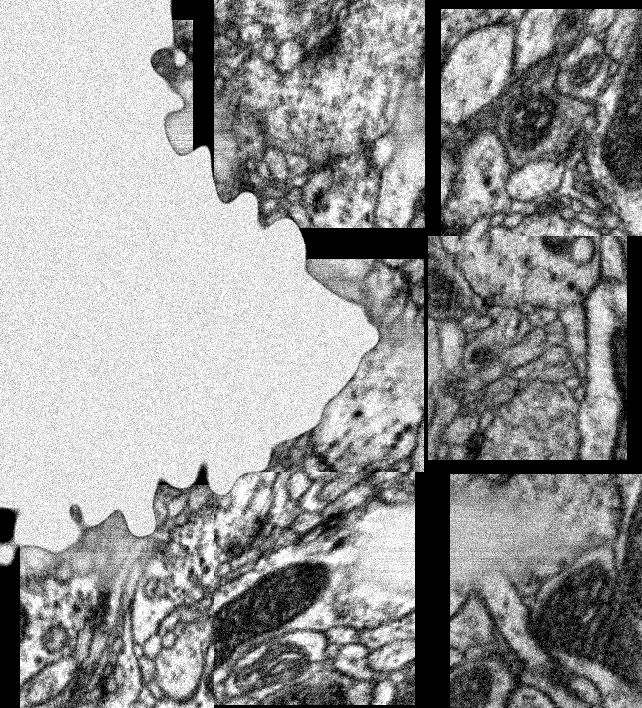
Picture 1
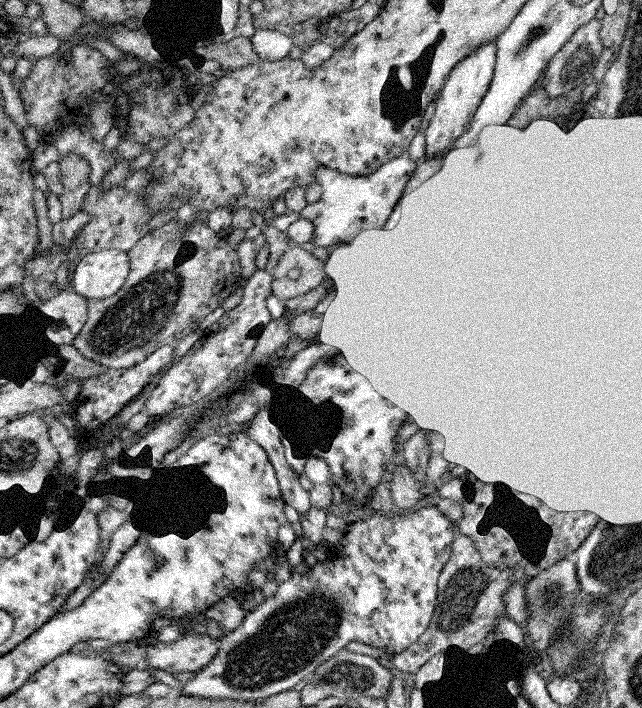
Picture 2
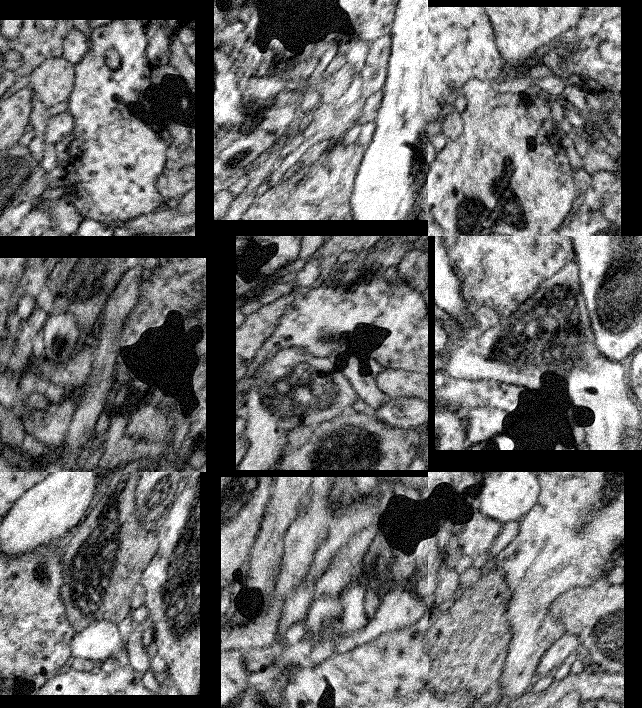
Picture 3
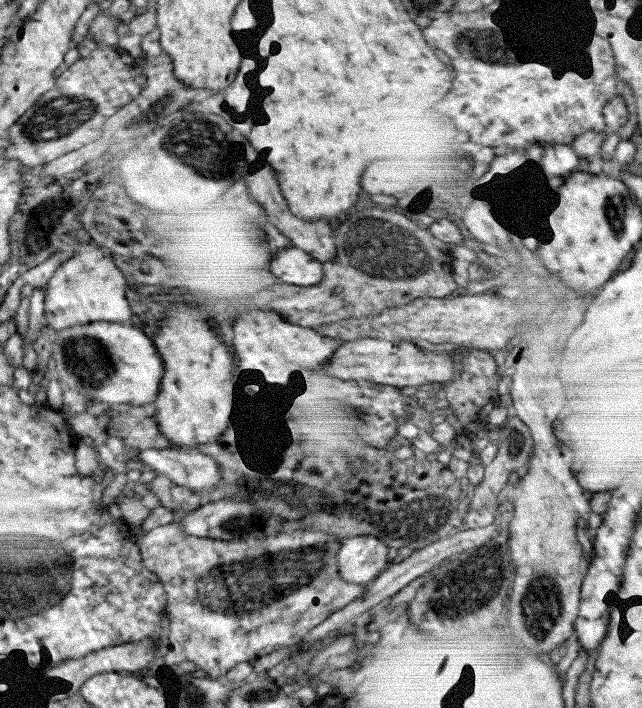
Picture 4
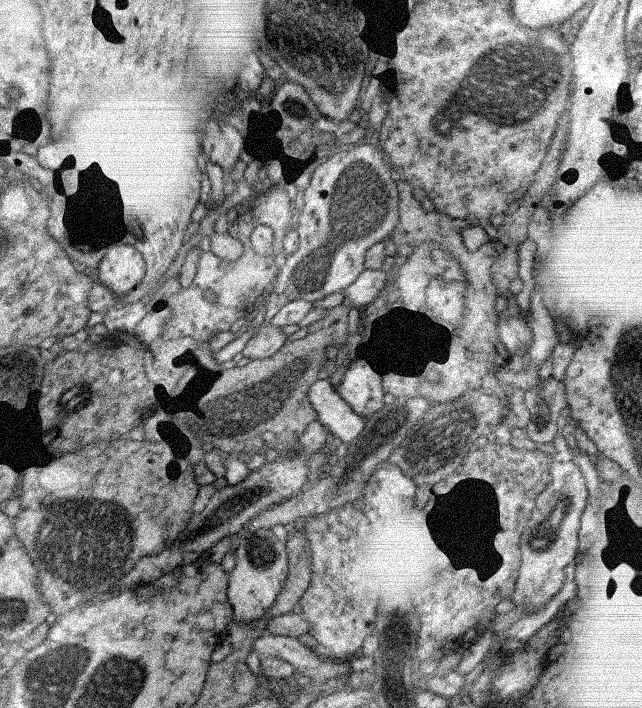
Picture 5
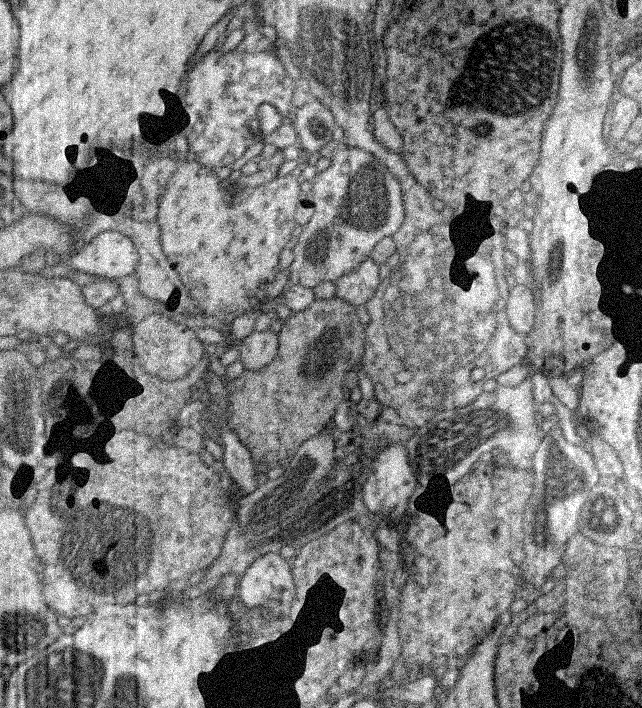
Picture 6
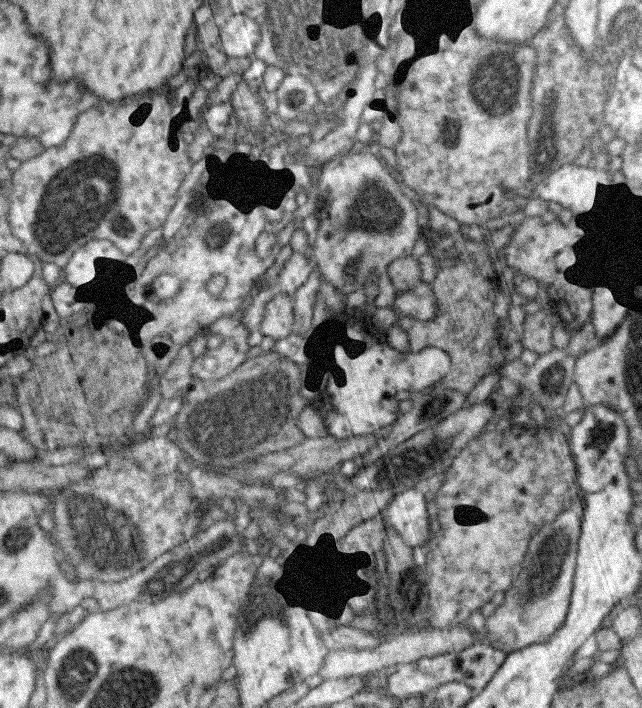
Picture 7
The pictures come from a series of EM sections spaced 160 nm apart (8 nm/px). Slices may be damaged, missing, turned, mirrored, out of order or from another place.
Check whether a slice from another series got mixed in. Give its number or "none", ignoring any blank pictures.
4

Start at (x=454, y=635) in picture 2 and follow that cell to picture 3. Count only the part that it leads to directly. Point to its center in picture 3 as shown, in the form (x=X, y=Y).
(x=393, y=383)

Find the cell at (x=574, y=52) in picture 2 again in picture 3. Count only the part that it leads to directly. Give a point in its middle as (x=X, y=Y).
(x=156, y=488)

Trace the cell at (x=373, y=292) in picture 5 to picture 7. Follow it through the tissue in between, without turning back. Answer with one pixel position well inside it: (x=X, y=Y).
(x=421, y=303)

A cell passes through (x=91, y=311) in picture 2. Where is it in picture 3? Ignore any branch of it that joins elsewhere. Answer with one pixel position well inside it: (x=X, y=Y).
(x=567, y=542)

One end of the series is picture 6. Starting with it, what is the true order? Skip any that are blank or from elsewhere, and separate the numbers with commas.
6, 5, 7, 3, 1, 2

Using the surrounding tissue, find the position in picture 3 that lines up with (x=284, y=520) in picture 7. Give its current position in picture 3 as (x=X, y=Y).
(x=302, y=279)

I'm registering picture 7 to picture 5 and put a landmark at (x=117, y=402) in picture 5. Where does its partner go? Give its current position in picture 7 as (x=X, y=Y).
(x=122, y=402)

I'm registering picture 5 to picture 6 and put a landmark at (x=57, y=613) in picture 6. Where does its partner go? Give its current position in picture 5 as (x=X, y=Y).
(x=39, y=612)

